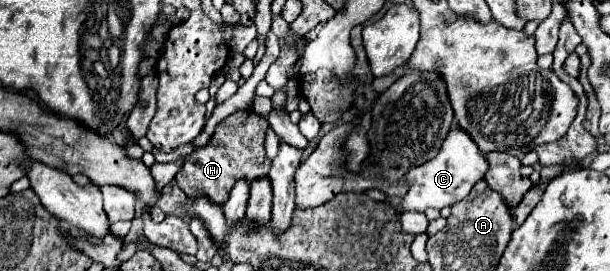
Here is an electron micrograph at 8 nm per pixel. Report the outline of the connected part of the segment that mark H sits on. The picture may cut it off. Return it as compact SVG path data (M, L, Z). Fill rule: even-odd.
M237 111L231 117L223 119L217 125L207 147L193 151L185 159L183 169L175 177L179 189L187 197L205 195L205 197L209 197L209 201L223 205L229 199L229 193L237 181L241 181L241 179L255 181L255 179L267 177L269 165L271 165L271 159L267 157L265 147L263 147L267 129L269 129L269 123L261 115L249 113L249 111Z

